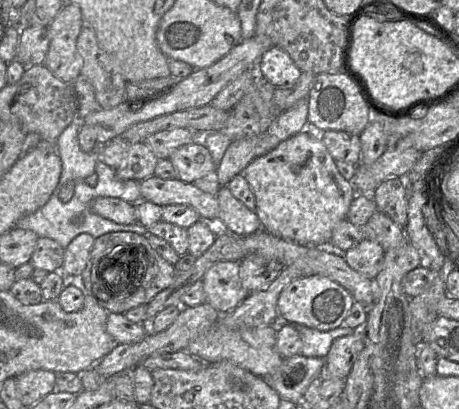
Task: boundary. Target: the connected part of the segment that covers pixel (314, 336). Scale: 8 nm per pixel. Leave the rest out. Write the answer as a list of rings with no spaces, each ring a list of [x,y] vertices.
[[[280,315],[277,319],[275,319],[274,324],[280,325],[280,327],[290,325],[298,331],[303,343],[301,355],[305,357],[316,357],[323,359],[325,359],[325,357],[328,355],[334,340],[360,331],[347,327],[339,327],[334,330],[324,332],[308,328],[297,323],[290,323]]]

